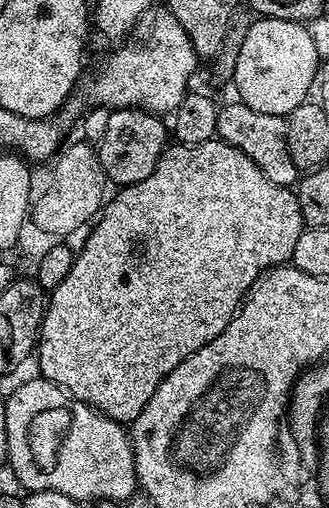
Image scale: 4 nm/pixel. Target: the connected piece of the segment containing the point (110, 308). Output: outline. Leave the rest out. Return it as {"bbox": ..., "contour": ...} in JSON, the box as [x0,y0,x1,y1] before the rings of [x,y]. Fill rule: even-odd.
{"bbox":[35,138,303,426],"contour":[[[220,138],[202,144],[174,143],[166,147],[155,170],[151,170],[147,178],[118,187],[116,191],[117,193],[114,196],[112,193],[111,199],[102,207],[99,219],[88,229],[90,232],[85,245],[82,246],[81,252],[79,248],[73,257],[71,274],[67,274],[67,278],[63,278],[63,282],[59,282],[59,286],[55,286],[48,293],[35,353],[44,379],[58,384],[76,400],[90,404],[104,416],[110,416],[117,423],[129,426],[135,418],[139,418],[151,394],[155,394],[161,377],[174,372],[179,362],[195,354],[195,350],[208,349],[214,338],[232,322],[254,282],[266,275],[270,268],[279,268],[292,261],[295,242],[299,242],[299,234],[303,231],[303,221],[296,191],[271,182],[271,178],[267,178],[267,174],[263,174],[263,170],[259,170],[259,166],[255,166],[255,162],[247,158],[247,154],[243,154],[243,150],[225,143]]]}

